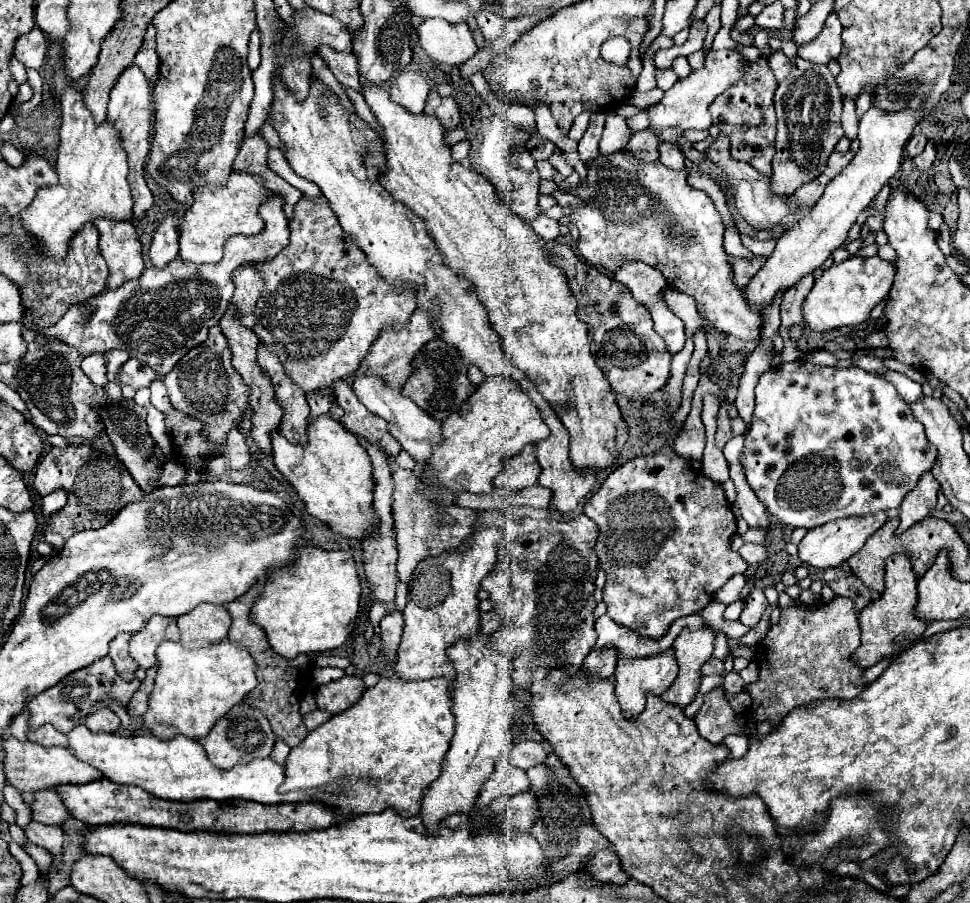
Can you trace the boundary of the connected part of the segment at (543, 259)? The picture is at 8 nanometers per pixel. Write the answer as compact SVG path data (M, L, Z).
M364 82L362 94L384 128L386 172L380 176L380 184L392 194L394 200L402 202L424 220L444 264L470 282L476 290L478 300L488 312L492 330L500 336L506 356L532 380L550 406L560 408L558 418L570 434L572 464L594 470L612 466L626 442L624 432L628 432L628 426L620 414L610 382L592 356L586 324L576 318L576 300L566 284L566 276L560 268L548 264L548 246L544 240L536 240L536 236L532 236L530 224L520 220L508 206L502 204L494 186L482 174L452 160L450 148L444 144L444 130L434 116L410 114L406 108L392 102L388 92L376 84Z

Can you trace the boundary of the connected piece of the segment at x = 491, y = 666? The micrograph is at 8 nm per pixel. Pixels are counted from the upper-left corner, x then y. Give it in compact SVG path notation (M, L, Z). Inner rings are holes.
M480 634L476 640L460 640L458 644L454 644L452 648L448 648L448 660L452 662L452 666L456 668L456 682L454 682L454 690L452 690L452 714L456 718L456 734L450 742L450 750L444 758L442 764L442 772L440 776L430 784L430 788L424 792L422 798L422 806L420 806L420 818L424 822L424 826L430 832L436 832L438 824L446 818L452 816L456 812L468 814L474 808L474 802L484 786L484 782L490 778L492 770L494 770L494 762L502 756L504 750L508 750L508 746L512 744L512 728L510 728L510 718L506 714L508 710L508 698L512 698L512 664L504 662L496 652L490 652L486 648L490 636Z

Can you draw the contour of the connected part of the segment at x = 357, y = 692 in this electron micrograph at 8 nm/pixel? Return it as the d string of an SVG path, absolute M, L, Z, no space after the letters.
M342 676L336 682L330 682L326 686L320 686L316 690L316 702L318 708L330 712L330 714L340 714L346 708L354 706L364 692L364 684L356 676Z

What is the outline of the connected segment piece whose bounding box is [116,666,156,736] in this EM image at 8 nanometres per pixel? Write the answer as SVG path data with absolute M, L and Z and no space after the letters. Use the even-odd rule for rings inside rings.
M156 666L148 670L146 680L140 684L140 688L136 690L136 694L132 696L132 700L130 700L130 704L128 704L128 714L130 714L130 718L132 718L130 728L128 728L128 730L118 730L116 734L132 736L132 734L134 734L134 730L138 728L138 720L140 720L140 716L142 716L142 714L146 712L146 708L148 708L148 696L150 696L150 692L152 692L154 676L156 676Z

